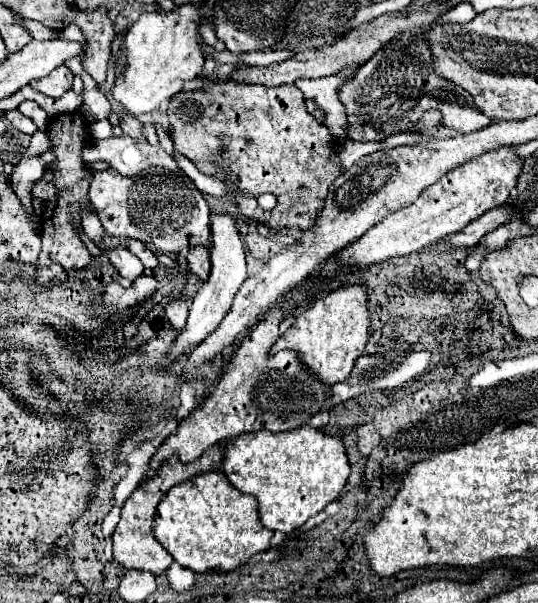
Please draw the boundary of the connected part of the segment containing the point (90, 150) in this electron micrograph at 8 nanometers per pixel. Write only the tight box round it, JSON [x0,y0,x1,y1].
[80,135,178,177]

